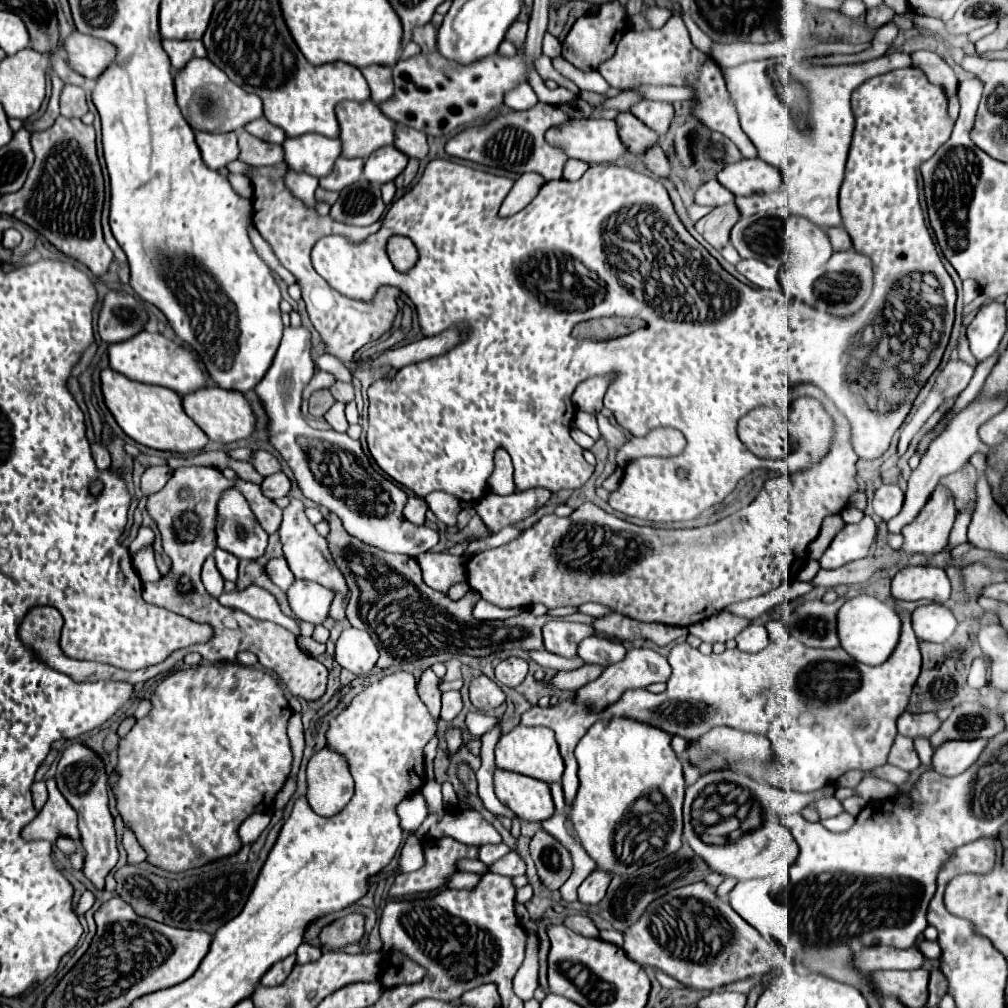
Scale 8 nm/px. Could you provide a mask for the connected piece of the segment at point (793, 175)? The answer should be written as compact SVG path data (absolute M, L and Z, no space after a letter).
M894 51L858 65L784 69L776 59L760 59L726 69L726 85L738 109L740 125L756 145L758 157L788 175L786 187L794 215L806 217L822 229L842 225L838 189L854 129L850 95L862 81L910 65L910 55Z

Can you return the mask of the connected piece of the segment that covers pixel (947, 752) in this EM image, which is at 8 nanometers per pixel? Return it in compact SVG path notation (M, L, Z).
M974 739L974 741L946 741L942 743L932 757L934 771L954 777L966 771L970 765L976 763L978 755L982 755L986 747L986 739Z

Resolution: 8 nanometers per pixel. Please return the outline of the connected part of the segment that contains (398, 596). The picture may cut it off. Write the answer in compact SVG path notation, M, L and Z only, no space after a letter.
M328 513L324 519L330 525L328 549L350 589L348 621L352 627L364 629L378 645L378 667L400 667L420 657L442 653L486 657L502 649L544 649L542 625L550 621L548 615L536 617L524 609L520 615L504 621L478 621L472 615L472 607L478 601L476 593L466 593L462 599L452 601L448 595L426 587L416 557L384 553L354 539L334 513Z

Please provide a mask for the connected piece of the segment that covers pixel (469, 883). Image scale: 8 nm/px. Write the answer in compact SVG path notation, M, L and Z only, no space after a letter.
M456 873L450 877L448 887L450 889L470 889L478 885L478 879L482 879L478 873Z

